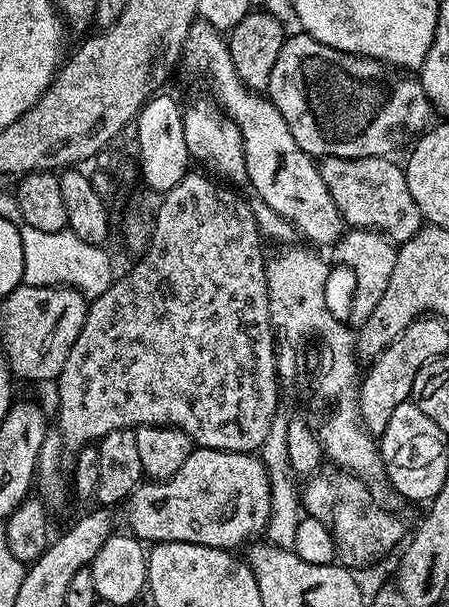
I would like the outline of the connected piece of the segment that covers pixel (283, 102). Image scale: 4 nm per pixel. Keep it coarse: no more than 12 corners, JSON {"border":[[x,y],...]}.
{"border":[[288,35],[265,95],[312,158],[390,157],[422,79]]}

